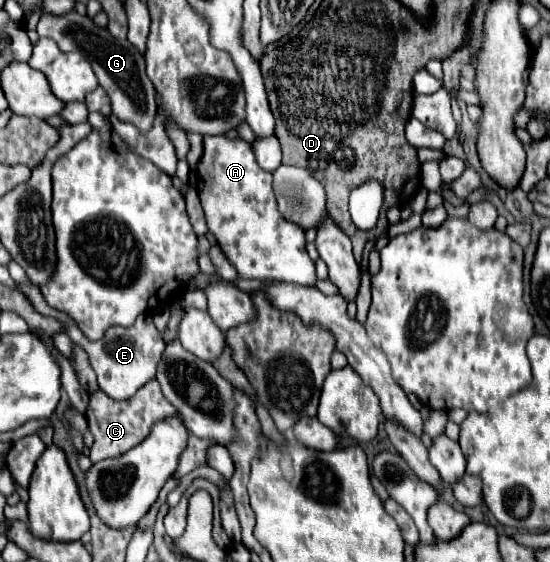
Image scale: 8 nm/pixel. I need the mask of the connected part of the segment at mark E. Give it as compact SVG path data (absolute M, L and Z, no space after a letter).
M18 283L19 290L30 300L34 308L45 316L51 316L59 320L69 338L81 346L87 352L89 364L97 374L97 382L99 388L113 400L127 400L131 398L141 386L145 386L149 380L155 378L157 372L157 364L161 360L161 354L165 350L165 342L161 338L161 332L155 328L153 320L149 314L139 314L135 324L129 328L121 328L121 326L111 326L105 336L101 340L87 340L81 332L77 323L70 319L71 317L64 313L49 307L41 294L38 286L30 283Z

